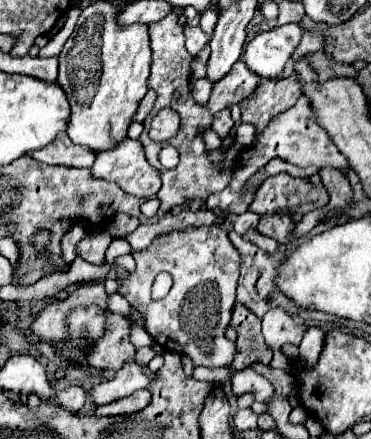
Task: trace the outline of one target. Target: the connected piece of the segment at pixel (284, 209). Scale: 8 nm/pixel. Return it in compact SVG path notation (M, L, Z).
M289 173L271 175L259 187L255 201L251 203L253 213L309 213L329 203L329 193L323 185L313 185L309 179L297 179Z

